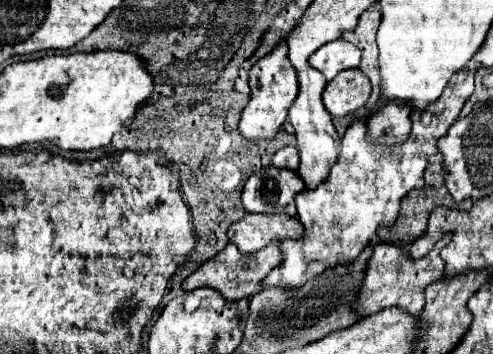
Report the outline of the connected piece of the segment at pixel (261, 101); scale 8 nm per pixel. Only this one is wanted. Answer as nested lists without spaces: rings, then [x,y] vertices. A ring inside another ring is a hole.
[[[279,40],[277,46],[249,70],[249,88],[251,88],[251,100],[243,110],[239,132],[249,140],[273,138],[279,132],[281,124],[285,122],[287,108],[291,106],[291,100],[295,100],[299,90],[295,68],[291,68],[291,62],[287,60],[287,42]]]

